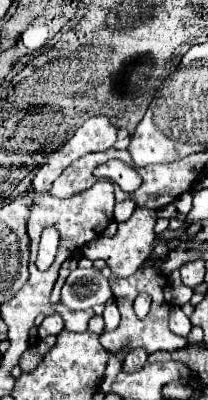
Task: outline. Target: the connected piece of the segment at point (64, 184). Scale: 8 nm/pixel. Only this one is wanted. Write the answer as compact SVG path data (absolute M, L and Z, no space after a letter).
M115 147L103 151L103 153L89 153L81 159L77 159L75 163L71 163L53 183L51 195L59 197L59 199L67 199L71 195L77 195L85 189L89 189L95 183L93 177L93 169L101 163L105 163L107 159L121 159L125 163L131 163L131 157L127 151L115 151Z

